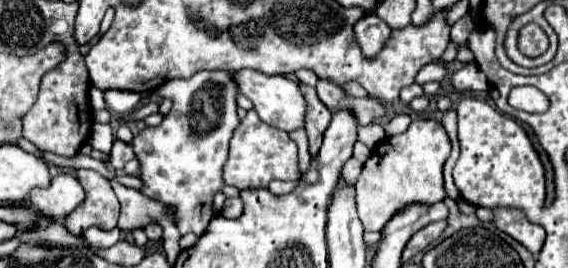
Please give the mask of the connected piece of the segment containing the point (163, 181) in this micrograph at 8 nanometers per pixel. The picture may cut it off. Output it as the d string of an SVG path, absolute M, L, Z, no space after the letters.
M198 71L188 79L172 79L156 89L160 97L174 101L172 111L158 127L146 127L134 137L134 153L140 161L144 195L176 207L181 235L202 235L212 219L212 197L224 187L222 167L228 157L228 141L240 123L236 115L238 85L230 71Z

